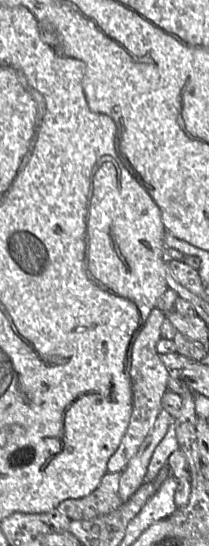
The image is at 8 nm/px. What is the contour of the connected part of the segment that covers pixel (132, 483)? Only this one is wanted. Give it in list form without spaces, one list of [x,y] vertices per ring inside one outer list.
[[[161,410],[153,428],[144,439],[137,453],[122,471],[119,482],[119,496],[123,503],[127,502],[144,483],[154,450],[166,435],[172,419],[168,411]]]

